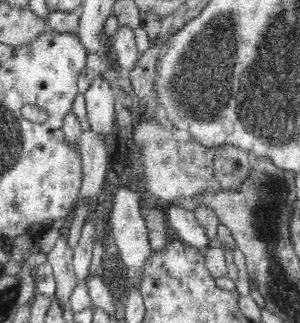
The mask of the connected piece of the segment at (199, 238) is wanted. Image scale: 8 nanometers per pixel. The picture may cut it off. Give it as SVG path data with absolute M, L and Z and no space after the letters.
M167 206L164 209L167 226L173 237L200 250L210 248L206 231L197 222L192 210L186 210L180 206Z

